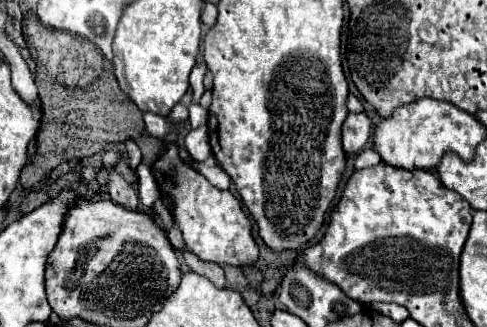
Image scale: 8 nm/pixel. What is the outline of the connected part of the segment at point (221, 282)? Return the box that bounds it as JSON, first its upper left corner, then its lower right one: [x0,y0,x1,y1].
[184,247,226,289]

